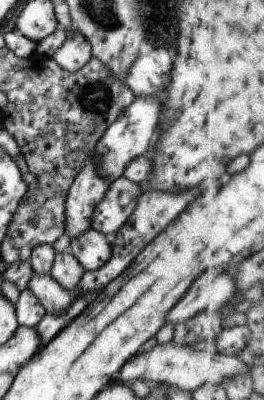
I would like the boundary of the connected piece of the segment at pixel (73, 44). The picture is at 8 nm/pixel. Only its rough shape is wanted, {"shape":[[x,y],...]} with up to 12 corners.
{"shape":[[67,32],[53,58],[62,69],[80,71],[92,59],[91,43]]}

